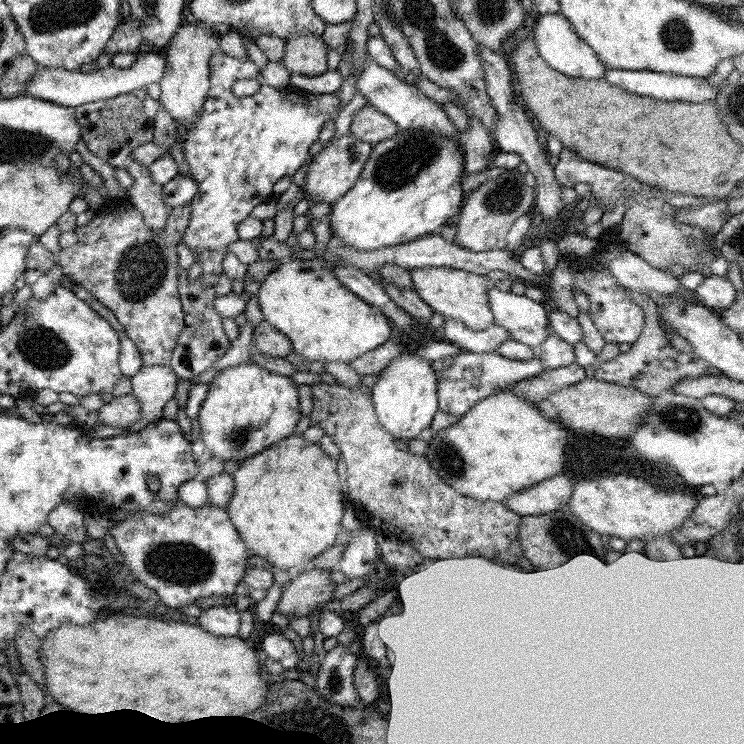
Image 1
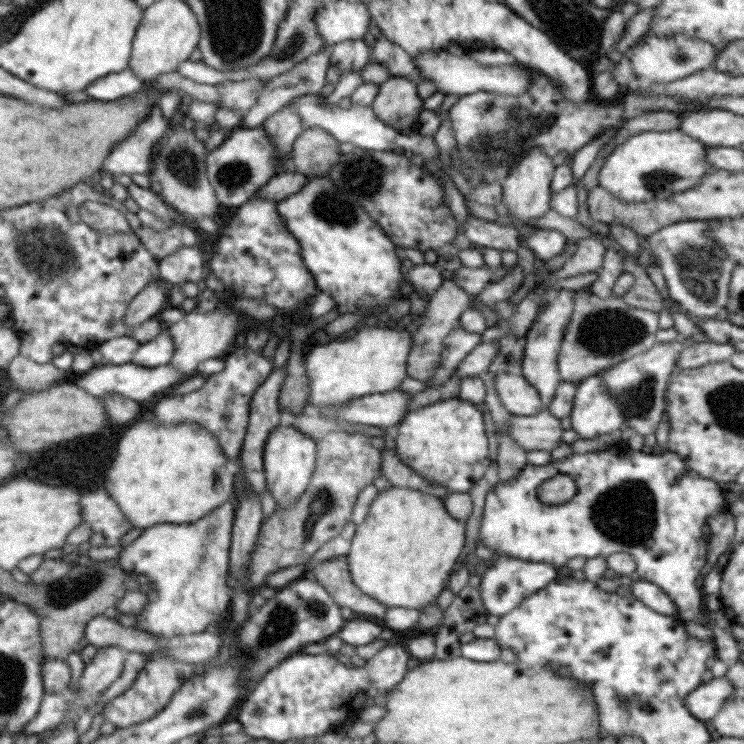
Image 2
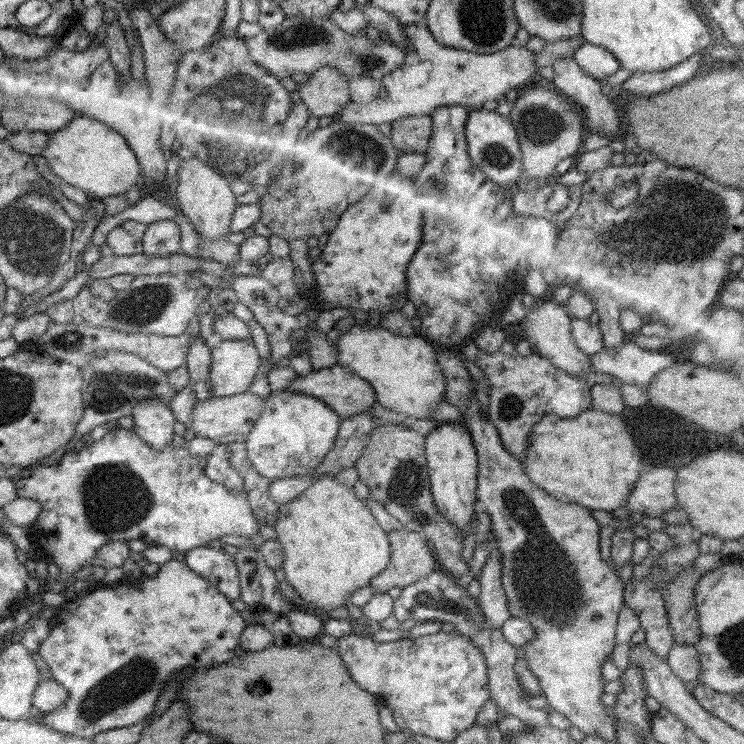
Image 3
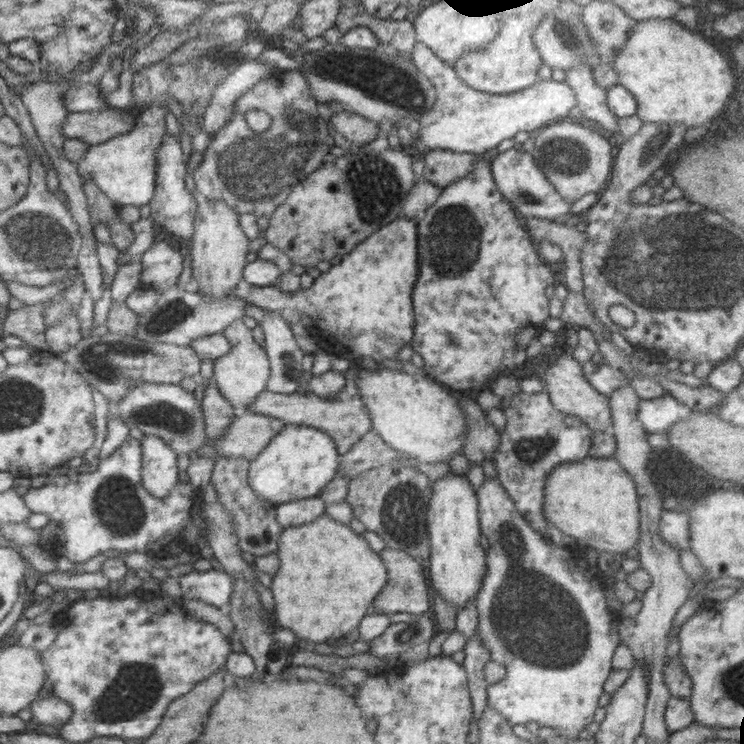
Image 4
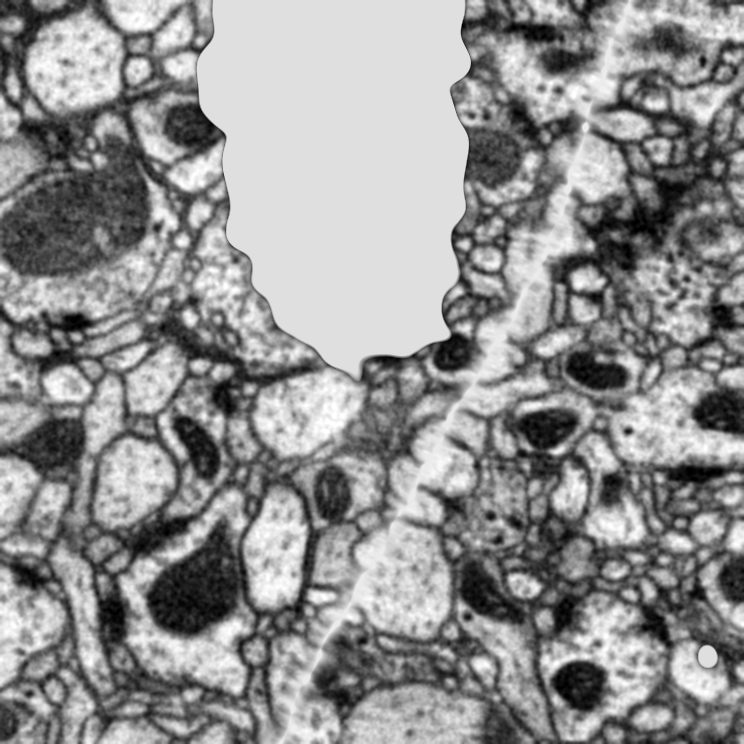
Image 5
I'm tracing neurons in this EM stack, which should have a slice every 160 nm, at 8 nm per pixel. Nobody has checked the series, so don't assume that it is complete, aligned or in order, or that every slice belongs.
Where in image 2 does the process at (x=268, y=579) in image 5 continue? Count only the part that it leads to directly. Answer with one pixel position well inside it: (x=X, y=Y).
(x=289, y=455)

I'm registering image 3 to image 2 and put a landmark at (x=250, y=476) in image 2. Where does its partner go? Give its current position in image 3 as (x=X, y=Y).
(x=486, y=458)

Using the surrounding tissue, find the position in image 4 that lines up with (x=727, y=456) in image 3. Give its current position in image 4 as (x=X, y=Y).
(x=726, y=503)

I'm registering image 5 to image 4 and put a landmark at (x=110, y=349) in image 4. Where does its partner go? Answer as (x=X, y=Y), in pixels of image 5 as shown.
(x=627, y=353)

